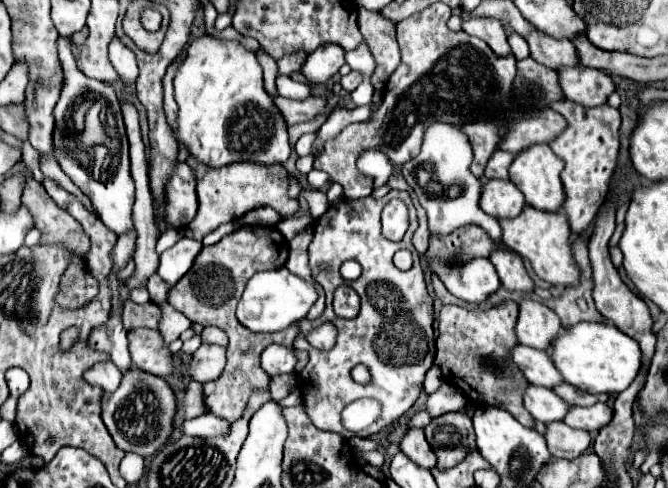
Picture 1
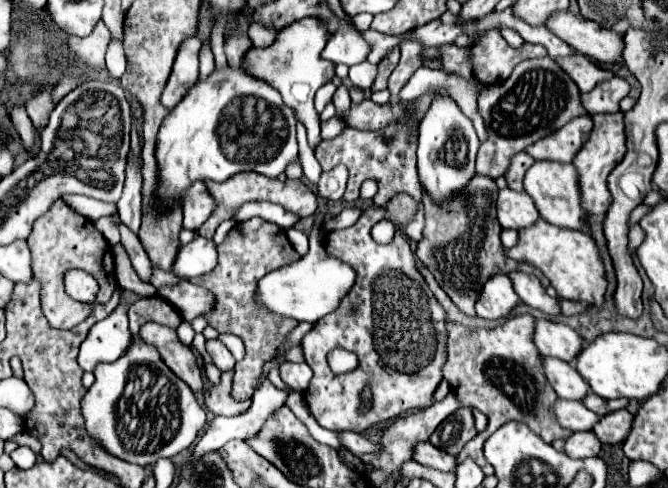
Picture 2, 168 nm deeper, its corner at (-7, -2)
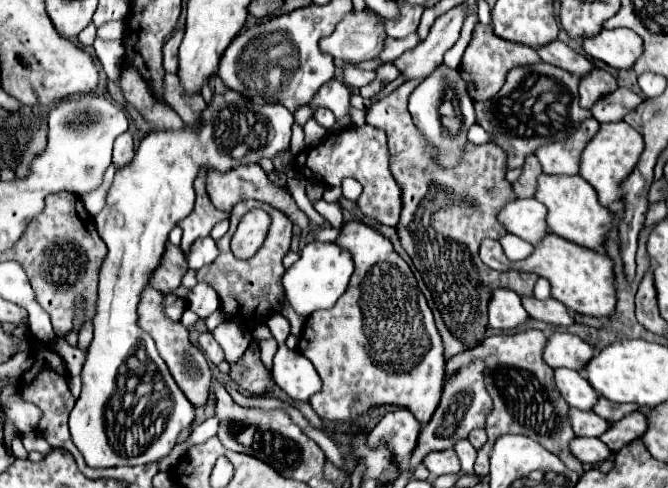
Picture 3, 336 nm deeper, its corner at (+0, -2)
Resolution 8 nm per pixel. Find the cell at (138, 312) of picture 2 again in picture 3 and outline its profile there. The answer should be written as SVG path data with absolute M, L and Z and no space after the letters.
M167 294L165 300L163 300L163 310L165 310L165 314L167 314L169 320L179 322L179 318L181 318L181 314L185 310L185 300L183 298L177 298L173 294Z

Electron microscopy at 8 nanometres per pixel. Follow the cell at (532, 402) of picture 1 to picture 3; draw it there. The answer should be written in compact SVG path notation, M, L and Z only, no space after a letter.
M571 408L569 422L571 422L575 436L601 436L609 428L609 422L599 418L593 410Z

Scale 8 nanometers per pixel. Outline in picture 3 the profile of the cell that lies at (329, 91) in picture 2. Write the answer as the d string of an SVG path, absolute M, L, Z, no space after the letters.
M331 78L331 80L329 80L327 84L323 84L321 90L315 94L315 98L311 100L309 108L311 108L311 110L317 110L317 108L325 106L325 108L329 108L329 110L335 112L335 116L337 116L337 120L339 120L341 124L347 124L347 122L349 122L349 96L351 96L349 88L347 88L343 82Z

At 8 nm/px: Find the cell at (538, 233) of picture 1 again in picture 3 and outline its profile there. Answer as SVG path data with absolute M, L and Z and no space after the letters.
M547 232L537 244L529 258L511 262L497 240L483 240L481 242L481 260L495 270L519 270L519 272L535 272L543 276L551 284L551 296L563 302L567 308L585 314L605 318L615 312L615 286L613 286L613 262L605 252L587 250L575 242L569 242L553 232Z

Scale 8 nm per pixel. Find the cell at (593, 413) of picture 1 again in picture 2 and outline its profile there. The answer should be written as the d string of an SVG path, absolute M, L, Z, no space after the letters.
M618 410L612 414L606 414L600 418L600 422L594 426L594 434L602 444L616 446L624 442L632 430L634 416L628 410Z

